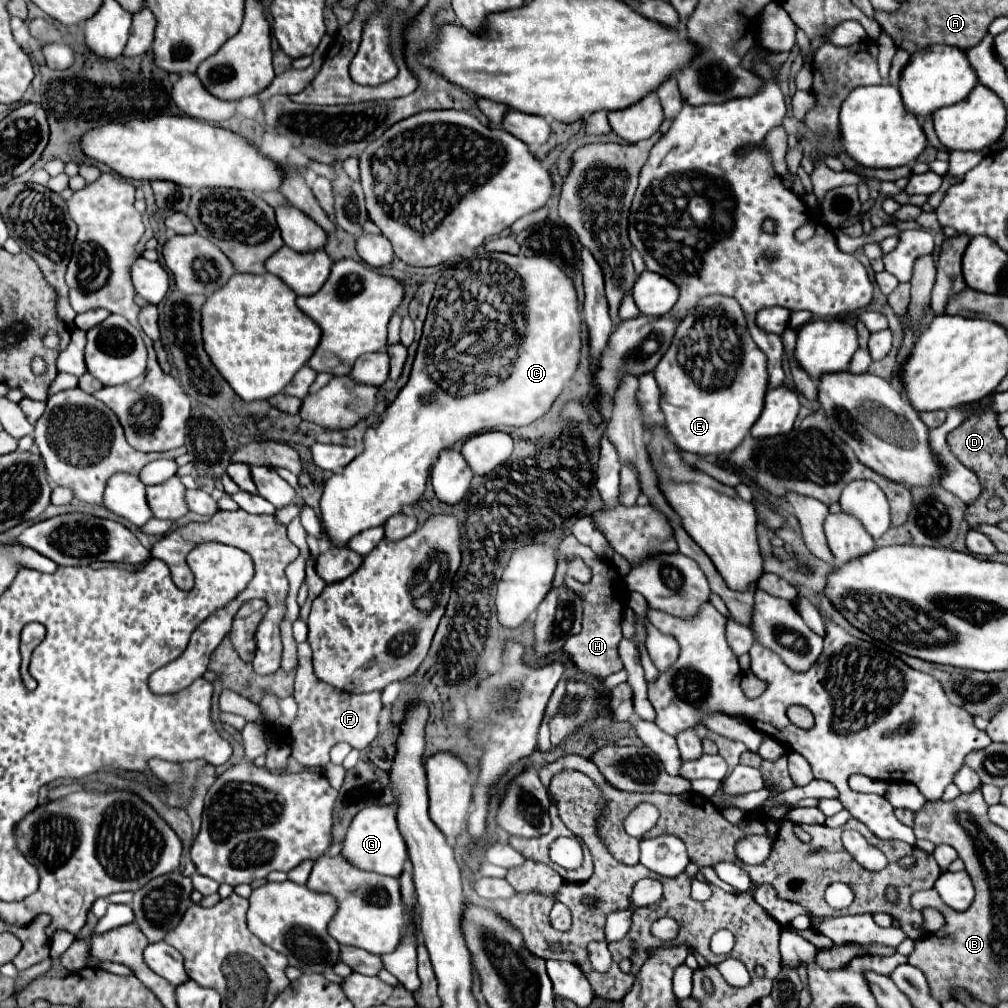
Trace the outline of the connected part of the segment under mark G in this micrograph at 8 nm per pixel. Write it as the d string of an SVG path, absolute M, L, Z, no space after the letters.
M396 805L390 807L364 807L350 823L348 833L342 843L342 853L340 853L350 865L364 869L364 871L374 871L380 875L388 877L398 877L404 869L404 863L408 859L406 853L406 843L398 831L396 825Z

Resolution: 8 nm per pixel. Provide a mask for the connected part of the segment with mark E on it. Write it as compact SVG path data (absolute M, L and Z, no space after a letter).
M720 295L702 299L700 305L696 305L696 309L678 325L672 347L656 365L654 377L662 391L660 409L666 415L666 431L676 441L680 451L700 457L718 457L734 451L742 443L762 413L762 397L768 387L764 353L756 347L756 343L752 343L740 305L736 299Z

